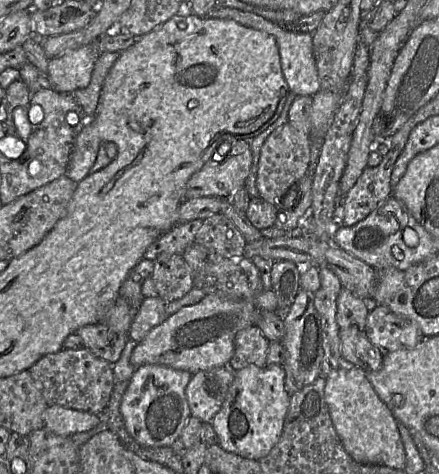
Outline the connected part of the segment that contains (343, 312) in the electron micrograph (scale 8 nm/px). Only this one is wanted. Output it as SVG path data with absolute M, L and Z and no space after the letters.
M342 288L337 297L336 322L339 329L357 325L365 329L371 302L361 299L349 290Z

